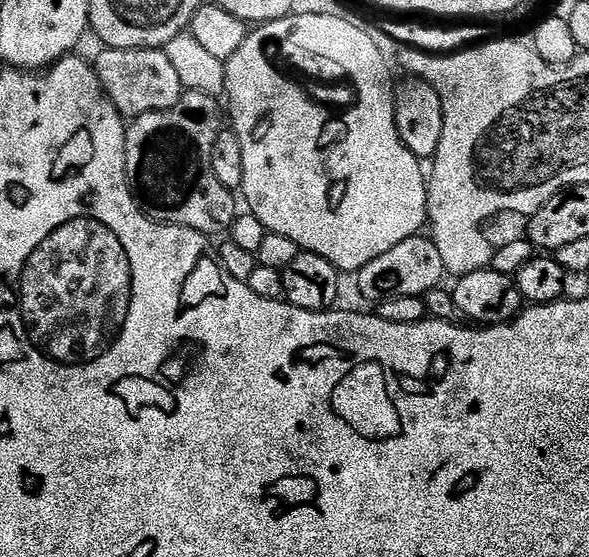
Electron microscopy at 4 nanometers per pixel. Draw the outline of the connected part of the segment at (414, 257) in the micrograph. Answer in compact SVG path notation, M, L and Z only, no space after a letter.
M426 235L411 236L401 246L393 246L381 258L373 258L369 266L365 266L357 273L359 292L367 300L382 302L389 298L402 296L421 296L429 290L440 287L444 283L445 273L441 262L441 253L438 252L434 240Z

